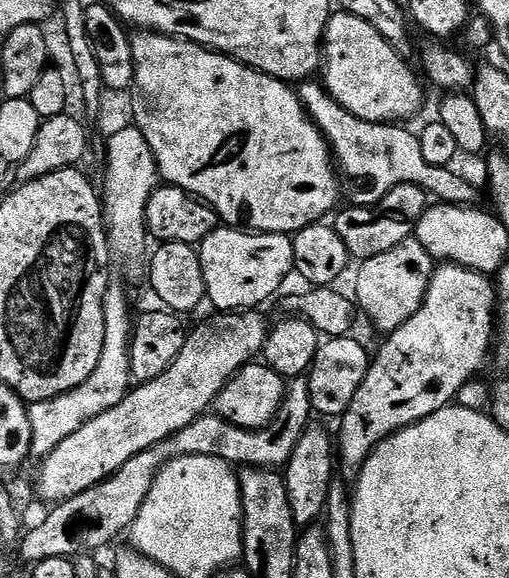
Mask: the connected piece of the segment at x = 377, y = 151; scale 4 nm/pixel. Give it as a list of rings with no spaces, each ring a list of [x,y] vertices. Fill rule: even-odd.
[[[307,79],[297,86],[296,92],[308,116],[326,136],[330,152],[343,178],[351,177],[363,185],[361,204],[375,205],[392,187],[419,185],[431,198],[448,205],[470,205],[474,189],[466,177],[453,173],[453,168],[433,166],[424,159],[420,137],[412,134],[402,123],[365,121],[352,111],[340,107],[336,99],[317,80]]]

